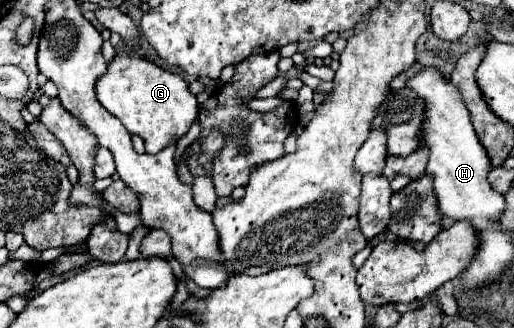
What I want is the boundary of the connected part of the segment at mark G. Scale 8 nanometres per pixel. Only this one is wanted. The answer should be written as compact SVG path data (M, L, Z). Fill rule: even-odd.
M117 52L105 74L97 78L95 94L107 112L117 116L131 134L143 138L149 154L157 154L173 138L181 138L199 114L197 98L189 92L187 82L181 76L157 66L147 58L129 56L125 52Z

